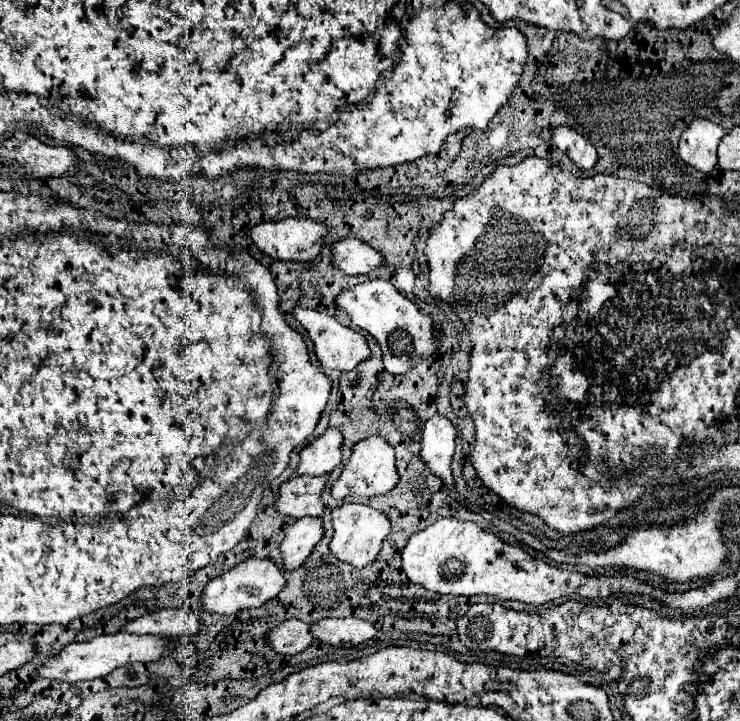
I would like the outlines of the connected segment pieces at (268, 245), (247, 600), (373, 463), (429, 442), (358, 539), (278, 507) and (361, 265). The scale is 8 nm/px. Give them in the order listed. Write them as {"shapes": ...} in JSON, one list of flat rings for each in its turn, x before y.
{"shapes":[[[296,216,296,218,278,220,278,222,262,222,262,224,252,228,250,238,260,248,260,252,268,254,274,260,308,262,308,260,314,260,318,256,326,234,328,234,328,228,324,224,310,220,310,218,304,218,304,216]],[[250,558,250,560,240,562,232,570,216,576,214,580,210,580,200,596,200,608,204,612,212,612,212,614,234,614,242,608,262,606,264,602,272,600,282,588,284,588,282,570,272,560]],[[370,436,366,440,360,440,352,448,352,456,346,462,340,478,332,484,330,496,336,500,342,500,346,496,376,496,392,490,398,484,398,472,394,464,394,448,380,436]],[[438,414,432,416,424,426,424,434,422,434,422,442,420,442,420,446,422,446,420,460,426,464,426,468,434,476,438,476,442,480,450,498,454,498,458,502,462,502,463,499,468,506,472,506,454,489,454,478,450,472,454,440,456,440,456,430,450,424,450,420,446,420,444,416,438,416]],[[342,504,338,508,332,510,332,524,334,524,334,536,330,542,330,552,342,560,348,562,356,568,364,568,368,564,372,564,380,552,382,540,388,536,390,532,390,522,388,518,364,504]],[[294,476,284,482,278,490,274,510,282,516,322,516,324,504,320,494,326,486,328,476]],[[344,238,332,246,332,266,344,274,368,274,382,264,382,254,358,238]]]}

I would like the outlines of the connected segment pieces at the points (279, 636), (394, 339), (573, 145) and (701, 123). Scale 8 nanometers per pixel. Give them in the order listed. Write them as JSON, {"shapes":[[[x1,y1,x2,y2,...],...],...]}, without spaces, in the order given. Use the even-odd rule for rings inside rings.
{"shapes":[[[286,620,278,628,270,630,264,640,278,654,298,654,306,650,314,640,310,636,310,626,302,620]],[[366,280,336,296,336,304,346,310,352,322,374,336,382,350,384,366,392,374,406,374,422,358,436,352,436,340,432,332,430,316,422,314,404,294,400,294,386,280]],[[556,126,550,130,550,134,552,134,552,142,562,152,566,152,576,162,578,168,590,170,596,164,596,160,598,160,596,148,570,126]],[[696,118,684,132,678,144,680,158,700,172,712,172,718,162,718,142,724,128,706,118]]]}

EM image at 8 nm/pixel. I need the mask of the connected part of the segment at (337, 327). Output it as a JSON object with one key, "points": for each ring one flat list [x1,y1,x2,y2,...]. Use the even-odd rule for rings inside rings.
{"points":[[296,306,292,310,292,316,306,328,306,332,310,334,310,340,314,342,314,350,316,356,320,360,320,364,324,368,336,368,336,370,354,370,362,360,366,360,370,356,370,348,366,338,360,332,354,332,348,326,342,326,336,318,324,314,324,312,316,312,316,310,306,310]]}

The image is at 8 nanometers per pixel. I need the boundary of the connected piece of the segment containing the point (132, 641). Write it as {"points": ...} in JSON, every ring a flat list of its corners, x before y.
{"points":[[116,632,116,634,104,634,96,636,90,642,78,642,78,644,68,644,56,658,48,658,46,664,38,668,38,674,48,680,56,682,78,682,78,680,94,680,110,674,114,668,132,664,132,662,150,662,158,660,168,652,168,646,174,638,162,640,158,636,136,636,136,634,126,634,126,632]]}

